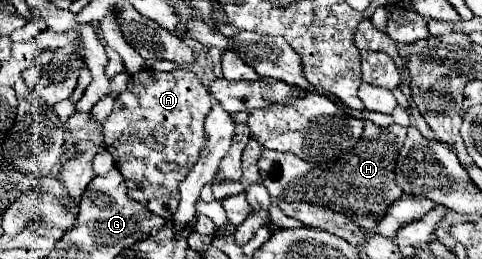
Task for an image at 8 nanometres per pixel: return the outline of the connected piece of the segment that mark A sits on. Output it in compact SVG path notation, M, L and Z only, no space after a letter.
M144 69L138 75L132 75L128 87L122 95L118 95L112 113L104 119L104 147L114 157L116 167L128 185L128 195L164 219L172 219L178 209L178 185L188 175L196 157L200 155L200 147L204 147L204 117L212 105L212 97L208 97L208 89L200 83L200 79L188 69L174 69L170 73L158 73L152 69Z

